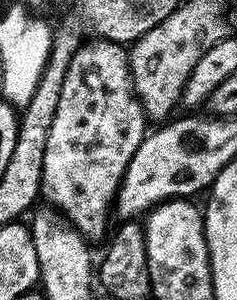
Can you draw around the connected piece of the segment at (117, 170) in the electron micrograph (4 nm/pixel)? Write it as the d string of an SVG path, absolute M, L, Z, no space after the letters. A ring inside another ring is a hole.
M100 39L86 41L67 67L65 92L59 95L55 123L47 135L50 151L65 149L65 190L55 202L56 208L82 237L106 236L105 224L121 177L146 132L145 109L133 91L126 46Z

